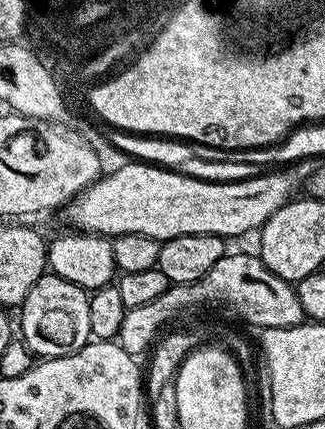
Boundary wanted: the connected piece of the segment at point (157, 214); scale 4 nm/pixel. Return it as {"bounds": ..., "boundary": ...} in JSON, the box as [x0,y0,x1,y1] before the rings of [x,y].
{"bounds":[64,160,294,240],"boundary":[[[129,160],[126,166],[106,173],[92,182],[87,189],[79,192],[64,206],[66,227],[83,234],[100,234],[110,240],[124,234],[151,236],[158,240],[187,236],[188,234],[214,234],[226,240],[240,234],[260,231],[265,222],[279,208],[294,197],[293,178],[289,174],[261,172],[258,178],[241,178],[238,182],[204,182],[201,178],[188,178],[176,174],[173,168],[162,168],[140,160]]]}

